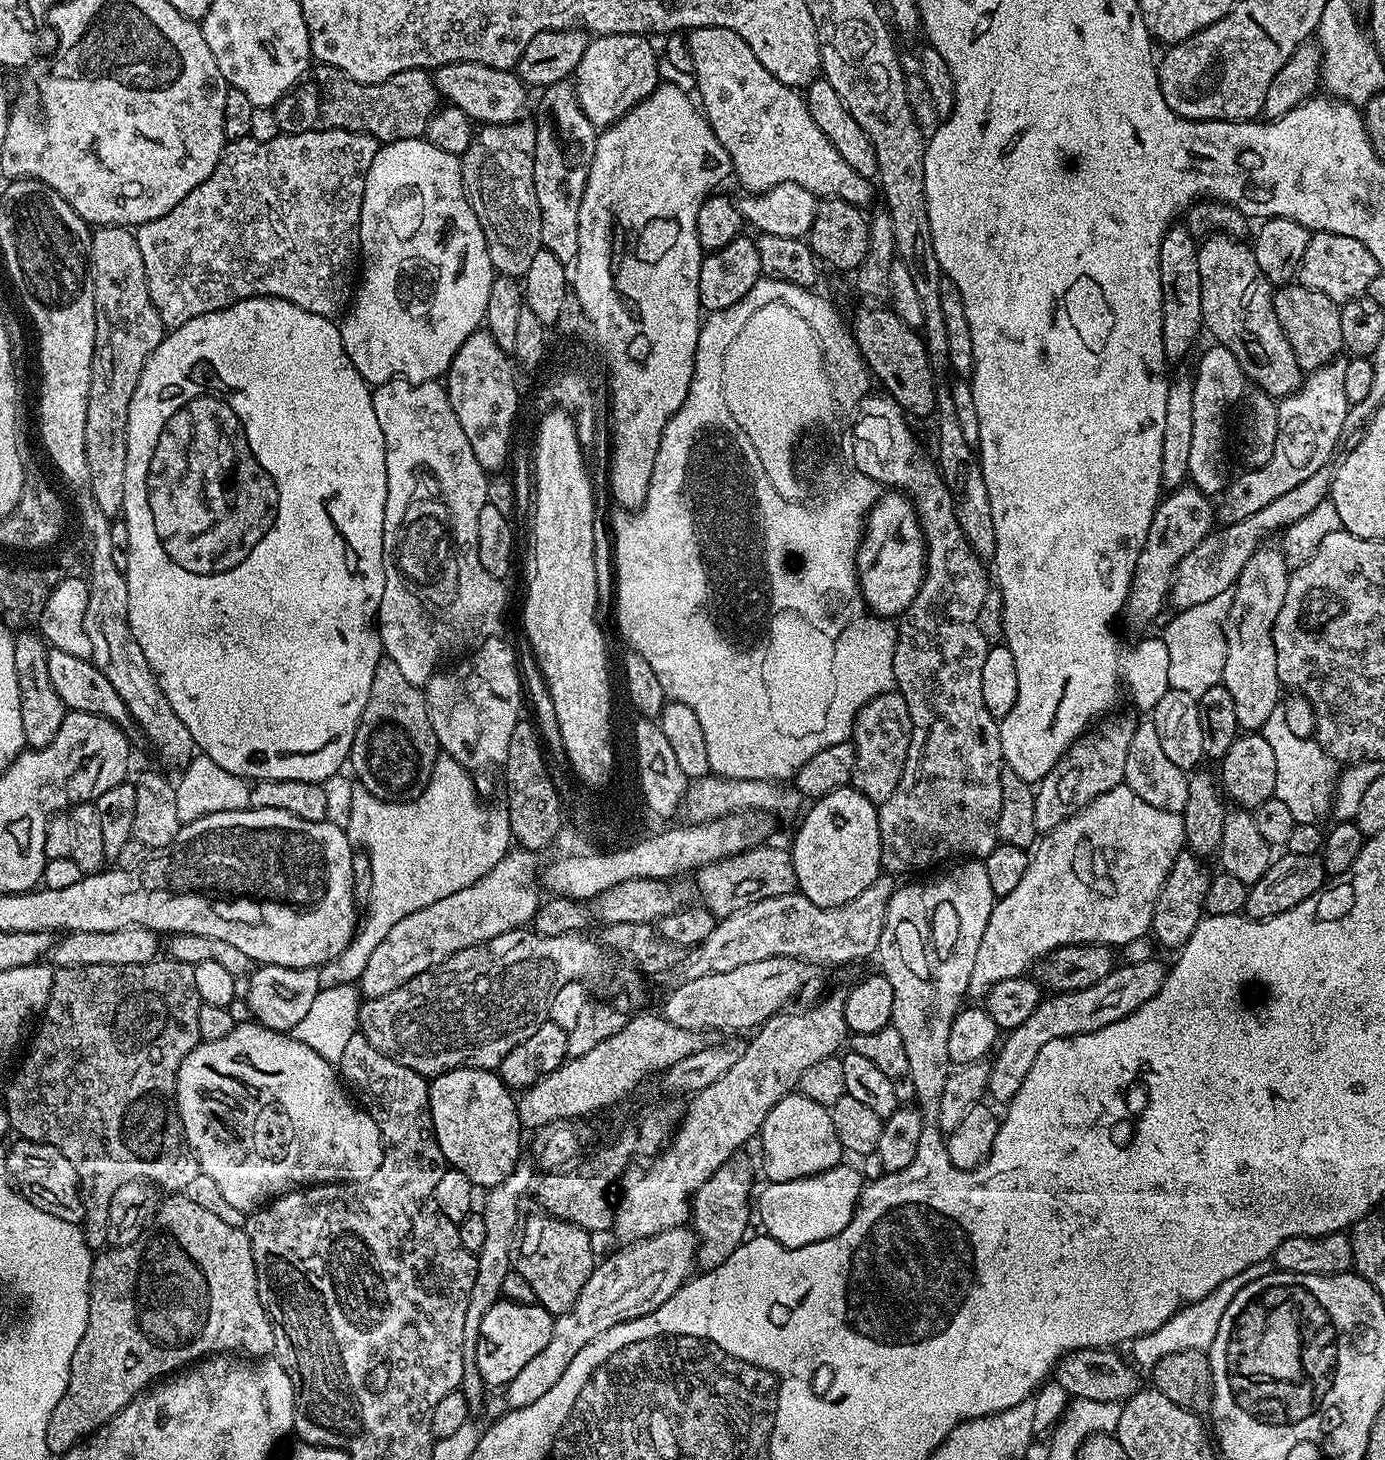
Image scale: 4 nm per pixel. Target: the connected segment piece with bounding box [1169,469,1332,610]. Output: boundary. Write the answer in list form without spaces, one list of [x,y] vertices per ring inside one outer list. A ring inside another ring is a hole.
[[[1324,469],[1317,472],[1305,482],[1288,490],[1286,494],[1264,506],[1256,514],[1244,518],[1241,522],[1225,525],[1222,529],[1216,528],[1209,532],[1202,540],[1187,554],[1186,558],[1176,568],[1175,578],[1172,581],[1172,592],[1169,601],[1175,609],[1190,609],[1191,606],[1198,606],[1202,602],[1208,602],[1219,594],[1231,591],[1241,576],[1242,566],[1250,560],[1256,549],[1261,547],[1265,541],[1264,537],[1278,531],[1287,529],[1294,522],[1310,514],[1320,502],[1326,500],[1331,493],[1331,471]]]

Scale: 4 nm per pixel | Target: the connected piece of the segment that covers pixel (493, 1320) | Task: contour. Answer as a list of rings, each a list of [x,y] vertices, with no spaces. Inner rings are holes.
[[[499,1299],[490,1310],[486,1310],[486,1318],[482,1318],[482,1326],[478,1334],[478,1346],[476,1347],[476,1365],[478,1374],[484,1379],[485,1385],[507,1384],[514,1379],[521,1370],[542,1350],[546,1350],[546,1342],[552,1337],[553,1315],[547,1312],[541,1304],[515,1304],[513,1300]]]

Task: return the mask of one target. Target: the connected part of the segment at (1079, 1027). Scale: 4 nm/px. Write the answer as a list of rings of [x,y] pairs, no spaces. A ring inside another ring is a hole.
[[[1153,958],[1137,964],[1124,962],[1113,968],[1109,976],[1102,978],[1102,982],[1086,986],[1086,990],[1058,992],[1041,999],[1034,1014],[1030,1014],[1022,1026],[1011,1029],[1005,1035],[1008,1036],[1005,1040],[1003,1037],[998,1050],[1000,1054],[990,1066],[987,1095],[1011,1102],[1018,1094],[1018,1086],[1022,1086],[1026,1074],[1030,1074],[1030,1066],[1034,1066],[1034,1058],[1038,1058],[1038,1050],[1042,1050],[1042,1046],[1055,1039],[1102,1030],[1102,1026],[1110,1026],[1150,1002],[1158,994],[1166,977],[1165,965],[1160,965],[1158,960]]]

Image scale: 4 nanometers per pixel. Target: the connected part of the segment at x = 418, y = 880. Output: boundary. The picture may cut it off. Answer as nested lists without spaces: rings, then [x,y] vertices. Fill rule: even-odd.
[[[444,754],[439,757],[430,774],[427,784],[424,785],[415,800],[397,802],[383,800],[370,790],[366,790],[359,782],[353,783],[349,820],[346,825],[348,840],[353,846],[360,844],[368,858],[370,874],[372,875],[372,892],[368,895],[366,907],[368,917],[363,917],[358,931],[348,943],[348,948],[333,960],[320,965],[320,987],[336,987],[343,984],[355,985],[359,981],[362,970],[366,970],[366,962],[370,962],[370,954],[374,954],[382,943],[382,938],[390,934],[394,922],[402,922],[406,914],[414,914],[414,910],[422,910],[426,906],[434,906],[442,898],[450,898],[450,894],[458,894],[458,890],[466,890],[478,878],[482,878],[502,857],[508,855],[513,847],[514,839],[508,821],[508,813],[496,808],[483,808],[480,805],[480,796],[476,793],[476,784],[473,773],[463,768],[453,756]]]

